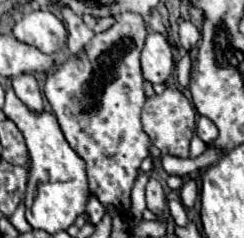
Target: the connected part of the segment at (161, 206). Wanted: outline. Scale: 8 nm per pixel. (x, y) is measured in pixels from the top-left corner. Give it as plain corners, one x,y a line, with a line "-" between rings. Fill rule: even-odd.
149,178
147,182
147,208
157,216
157,220
163,220
163,210
165,210
165,192
161,184
155,178

